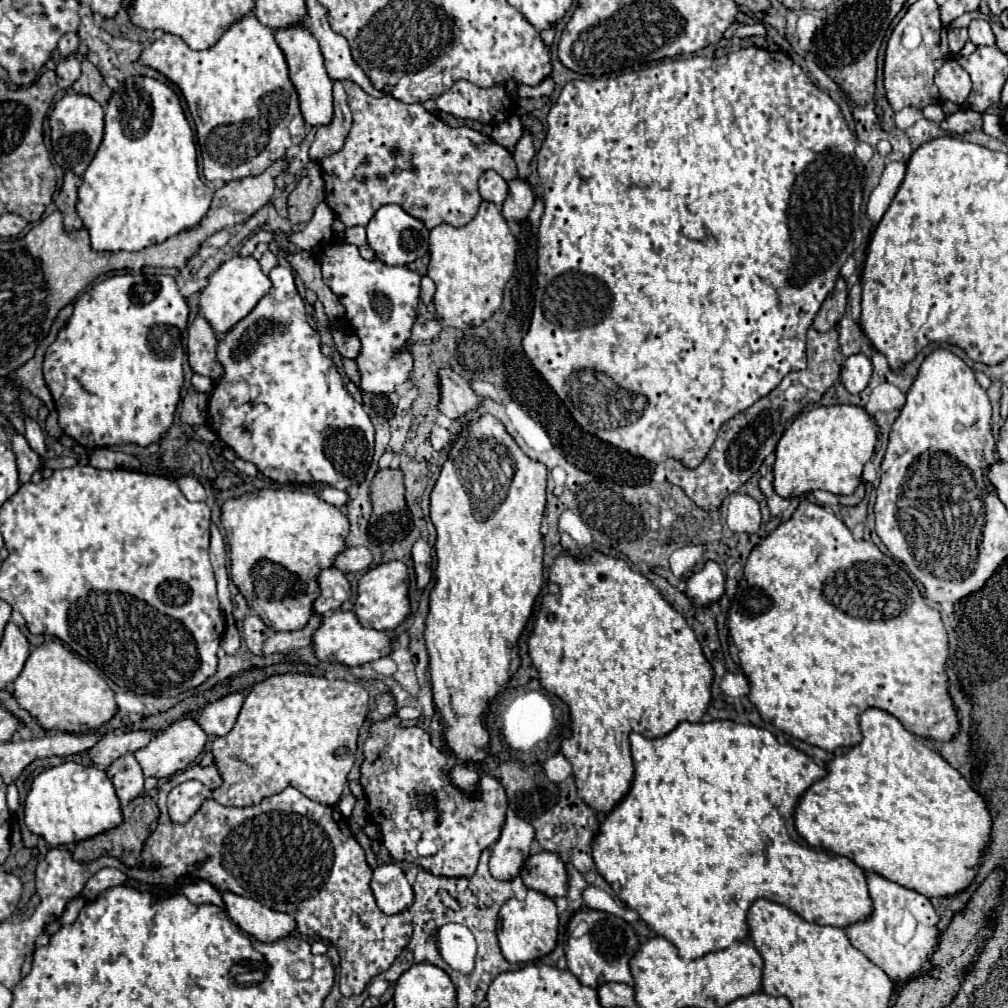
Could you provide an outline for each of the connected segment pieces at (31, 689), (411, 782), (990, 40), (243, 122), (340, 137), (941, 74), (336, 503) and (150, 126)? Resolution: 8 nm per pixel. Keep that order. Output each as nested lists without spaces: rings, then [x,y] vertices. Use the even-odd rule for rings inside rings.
[[[49,641],[33,649],[13,683],[13,697],[43,729],[61,729],[67,733],[95,731],[117,713],[115,695],[105,679],[59,641]]]
[[[391,715],[385,721],[373,723],[369,739],[365,741],[365,763],[361,765],[361,785],[367,795],[367,809],[373,821],[381,827],[385,847],[397,861],[417,863],[433,875],[443,877],[471,877],[475,873],[479,855],[483,849],[491,847],[503,829],[507,813],[507,795],[503,785],[489,775],[479,781],[479,797],[471,799],[455,789],[447,779],[447,757],[431,745],[429,733],[419,727],[401,727],[401,719]],[[419,839],[433,839],[437,853],[431,857],[421,857],[417,853]]]
[[[975,19],[969,25],[969,39],[973,45],[995,45],[995,35],[991,31],[991,25],[983,19]]]
[[[247,15],[241,21],[233,23],[227,33],[217,41],[217,45],[205,51],[195,51],[181,37],[165,33],[161,39],[153,41],[147,49],[143,49],[139,63],[159,71],[181,89],[197,127],[203,175],[209,181],[221,179],[227,183],[243,177],[261,175],[269,165],[283,159],[289,147],[299,145],[305,139],[307,125],[299,111],[297,91],[289,79],[285,55],[279,49],[273,31],[259,23],[255,15]]]
[[[335,81],[333,97],[335,97],[333,121],[331,125],[317,129],[315,141],[311,143],[311,149],[309,149],[309,159],[315,163],[319,163],[321,157],[327,157],[329,153],[337,153],[337,149],[341,149],[351,129],[351,111],[347,107],[347,95],[341,87],[341,81]]]
[[[947,59],[935,73],[935,85],[939,87],[939,93],[945,101],[953,101],[957,105],[963,105],[971,91],[969,75],[955,59]]]
[[[325,487],[321,491],[321,499],[327,501],[329,505],[333,505],[333,507],[343,507],[349,501],[349,495],[345,491],[335,489],[335,487]]]
[[[143,75],[125,79],[125,83],[121,85],[121,89],[113,93],[113,97],[109,99],[109,103],[105,107],[105,137],[103,137],[101,147],[97,149],[97,155],[89,163],[87,171],[83,173],[79,195],[77,195],[77,201],[79,201],[77,203],[77,215],[81,217],[83,227],[89,231],[91,249],[93,251],[139,251],[139,249],[145,249],[149,245],[161,243],[161,241],[173,237],[175,233],[179,233],[179,231],[183,231],[187,227],[197,225],[201,221],[201,217],[207,213],[207,209],[211,205],[211,199],[213,199],[213,191],[207,189],[205,183],[199,179],[199,171],[197,171],[197,149],[195,149],[195,141],[193,141],[193,131],[191,131],[189,121],[185,119],[181,101],[175,95],[175,91],[171,87],[167,87],[165,83],[161,83],[157,79],[143,77]]]

